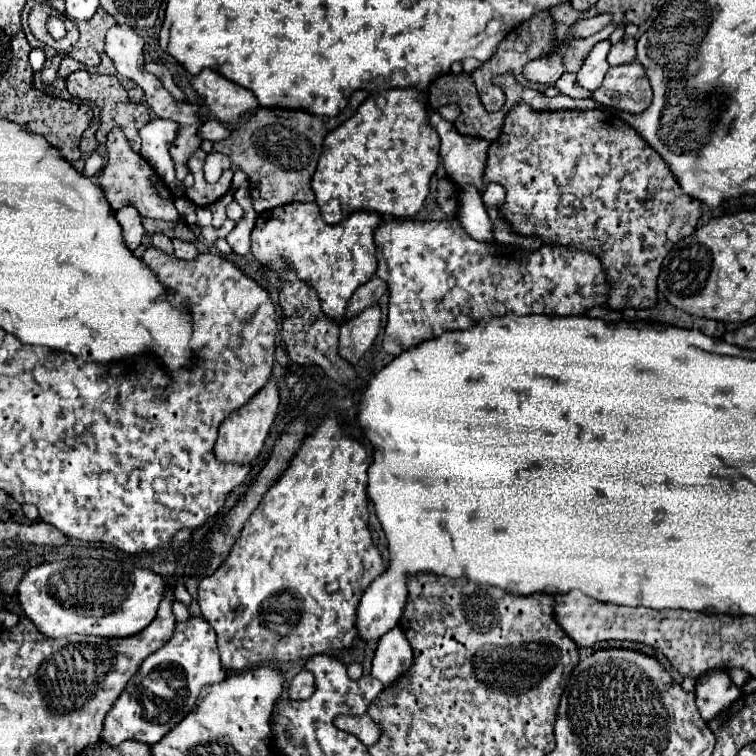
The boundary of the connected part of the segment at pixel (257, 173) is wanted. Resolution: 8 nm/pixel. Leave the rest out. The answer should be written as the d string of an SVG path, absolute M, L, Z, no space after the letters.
M258 108L226 140L214 144L214 150L226 154L232 164L248 174L250 196L258 214L290 202L314 202L310 180L322 150L324 136L340 124L340 118L314 116L284 108Z

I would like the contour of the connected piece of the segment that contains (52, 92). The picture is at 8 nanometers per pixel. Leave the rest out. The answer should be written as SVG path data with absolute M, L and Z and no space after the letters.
M54 56L48 58L42 66L40 72L34 72L34 88L48 94L48 96L56 96L56 98L64 98L64 100L74 100L72 94L66 90L66 80L58 74L58 66L60 66L62 56Z

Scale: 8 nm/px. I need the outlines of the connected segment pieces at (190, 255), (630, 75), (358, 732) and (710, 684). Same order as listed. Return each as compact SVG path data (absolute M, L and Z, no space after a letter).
M174 240L174 254L180 260L194 260L198 256L198 250L192 242L182 242L182 240Z
M630 62L612 66L604 76L602 86L592 92L592 98L602 106L640 114L652 100L652 88L644 68L638 62Z
M367 714L361 716L340 715L334 720L334 725L355 735L361 742L378 741L381 728Z
M708 670L696 682L696 704L706 722L728 708L738 696L740 688L734 686L726 670Z

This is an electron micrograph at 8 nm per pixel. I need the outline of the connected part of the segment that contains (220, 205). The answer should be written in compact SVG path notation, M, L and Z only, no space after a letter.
M228 192L220 202L214 202L212 206L210 206L210 212L212 212L212 226L214 228L220 228L222 226L222 222L226 220L226 206L228 206L228 202L232 200L232 194Z

